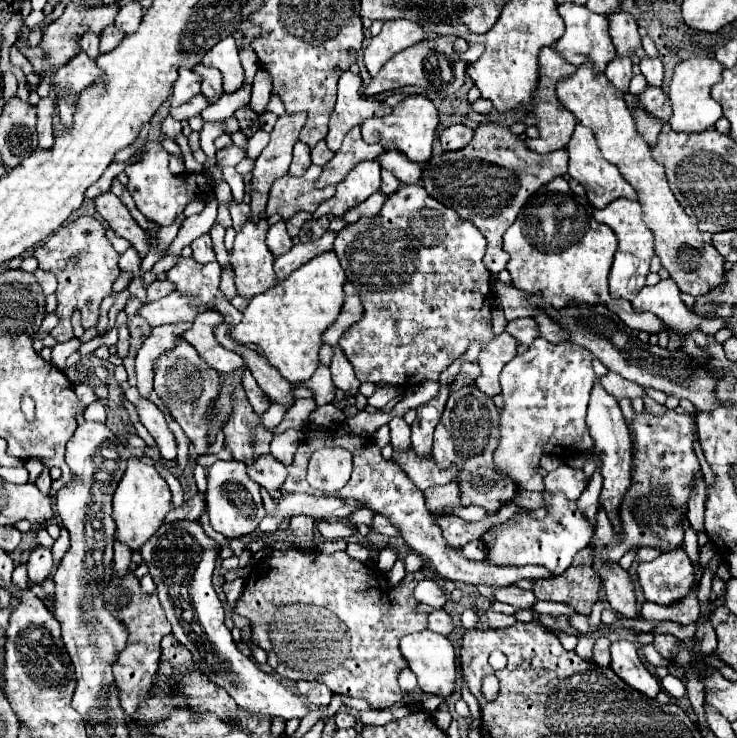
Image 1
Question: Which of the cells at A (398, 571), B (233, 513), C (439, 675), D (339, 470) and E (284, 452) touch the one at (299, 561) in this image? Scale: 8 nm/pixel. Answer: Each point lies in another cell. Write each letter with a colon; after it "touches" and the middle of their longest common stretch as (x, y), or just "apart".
A: touches (394, 585)
B: apart
C: touches (399, 642)
D: apart
E: apart

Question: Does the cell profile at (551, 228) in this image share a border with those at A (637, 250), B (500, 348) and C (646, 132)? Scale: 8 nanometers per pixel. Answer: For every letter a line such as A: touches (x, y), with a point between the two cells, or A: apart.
A: touches (612, 257)
B: apart
C: apart

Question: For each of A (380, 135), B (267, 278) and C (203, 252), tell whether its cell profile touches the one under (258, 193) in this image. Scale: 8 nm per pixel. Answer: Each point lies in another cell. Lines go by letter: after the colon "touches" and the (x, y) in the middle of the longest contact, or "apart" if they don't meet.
A: apart
B: touches (256, 219)
C: apart

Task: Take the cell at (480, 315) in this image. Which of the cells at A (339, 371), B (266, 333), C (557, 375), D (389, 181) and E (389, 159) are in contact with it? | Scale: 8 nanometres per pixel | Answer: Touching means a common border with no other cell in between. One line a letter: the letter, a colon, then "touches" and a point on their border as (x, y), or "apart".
A: touches (350, 362)
B: touches (340, 265)
C: apart
D: touches (394, 191)
E: touches (410, 184)

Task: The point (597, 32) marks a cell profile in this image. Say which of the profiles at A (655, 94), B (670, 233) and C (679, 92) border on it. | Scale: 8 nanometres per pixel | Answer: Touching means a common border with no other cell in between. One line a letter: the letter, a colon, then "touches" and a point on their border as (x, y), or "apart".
A: apart
B: touches (591, 63)
C: apart

